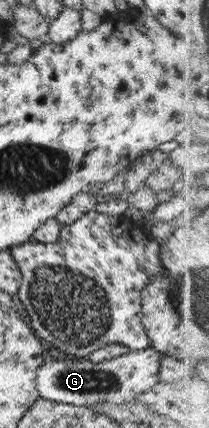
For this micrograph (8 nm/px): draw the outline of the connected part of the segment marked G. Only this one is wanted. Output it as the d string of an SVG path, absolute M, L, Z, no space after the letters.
M152 347L129 350L124 355L100 363L92 363L85 358L71 359L47 354L35 371L36 392L41 399L84 407L102 402L134 402L136 395L145 392L157 382L160 356Z

